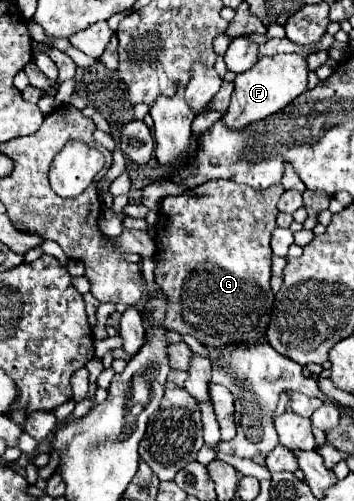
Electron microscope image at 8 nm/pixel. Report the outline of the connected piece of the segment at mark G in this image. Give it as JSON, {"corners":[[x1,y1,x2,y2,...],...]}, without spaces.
{"corners":[[209,180,179,196,165,196,161,200,159,220,155,224,157,254,153,272,157,284,169,298,167,316,161,322,163,328,191,334,209,348,225,348,233,344,253,346,257,342,267,342,265,326,269,324,273,304,273,292,269,288,273,252,269,240,277,228,277,200,283,192,283,184,257,190,233,180]]}

